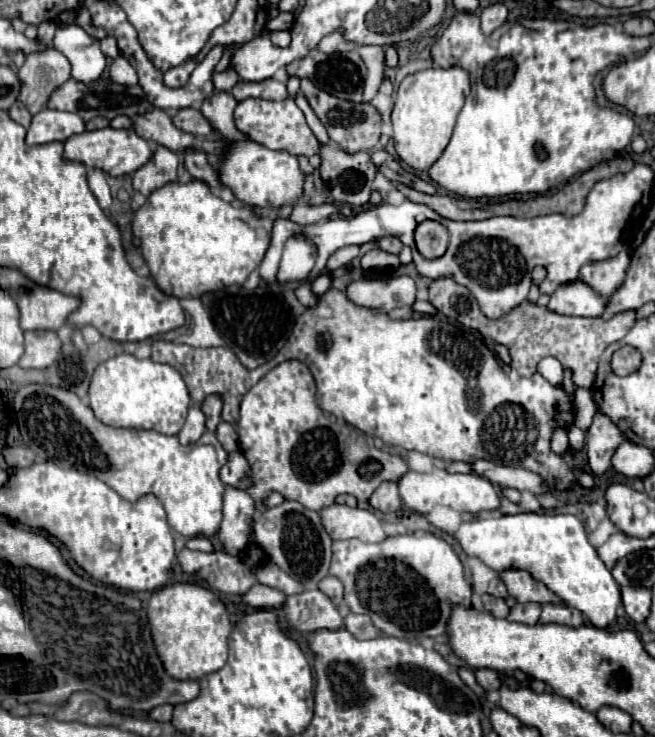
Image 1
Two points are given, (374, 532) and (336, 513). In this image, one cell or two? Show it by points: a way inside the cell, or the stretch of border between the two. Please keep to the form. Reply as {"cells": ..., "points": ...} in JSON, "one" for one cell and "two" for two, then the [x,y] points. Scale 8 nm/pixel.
{"cells":"one","points":[[354,521]]}

